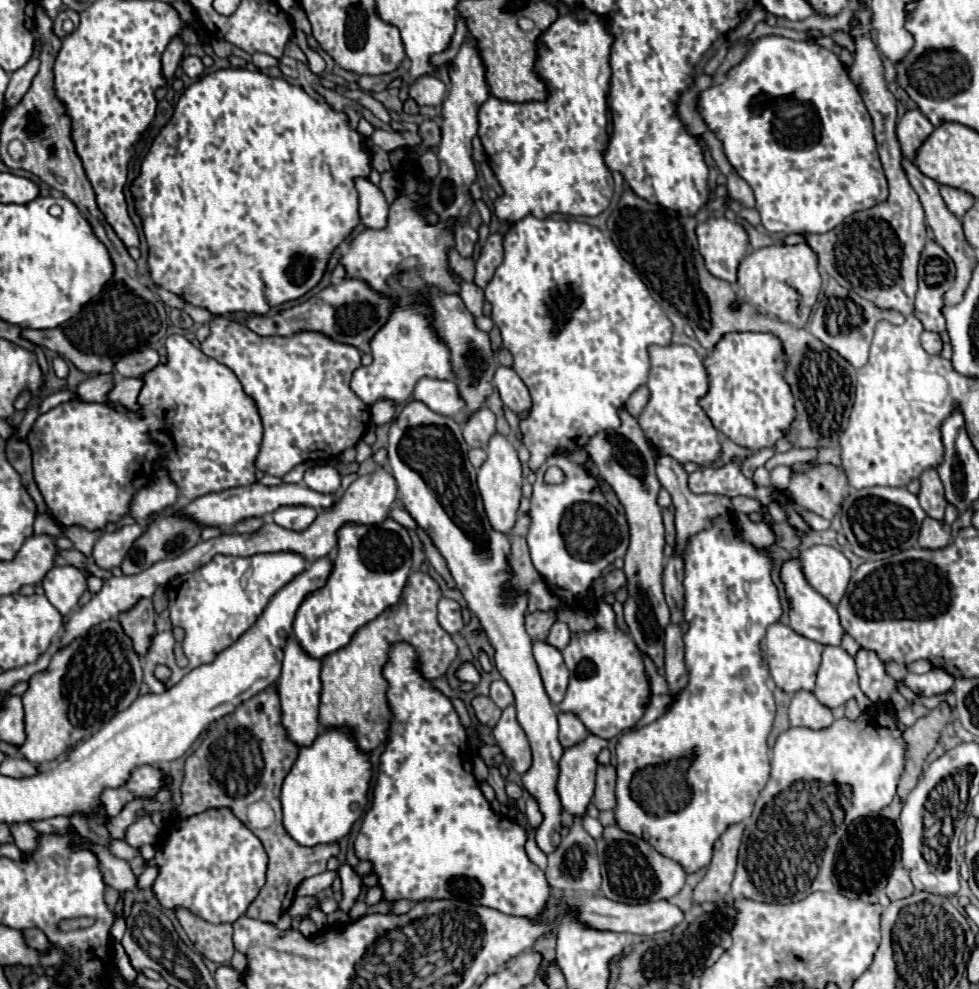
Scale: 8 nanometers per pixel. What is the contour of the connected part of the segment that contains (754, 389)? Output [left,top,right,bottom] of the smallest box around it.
[700,333,796,451]

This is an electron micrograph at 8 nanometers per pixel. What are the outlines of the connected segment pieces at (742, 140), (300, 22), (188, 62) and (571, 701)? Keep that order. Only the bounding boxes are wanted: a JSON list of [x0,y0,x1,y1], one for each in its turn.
[[698,37,888,233],[288,5,312,35],[182,55,204,79],[558,601,650,739]]

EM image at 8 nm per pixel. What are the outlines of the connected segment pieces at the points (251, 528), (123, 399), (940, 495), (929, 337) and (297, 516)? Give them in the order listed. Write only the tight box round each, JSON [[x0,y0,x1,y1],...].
[[234,517,264,533],[108,377,142,409],[920,469,946,519],[920,331,942,355],[274,505,316,531]]

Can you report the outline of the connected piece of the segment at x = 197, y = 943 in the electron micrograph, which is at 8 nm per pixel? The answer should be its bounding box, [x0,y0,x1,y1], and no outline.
[176,909,234,965]

